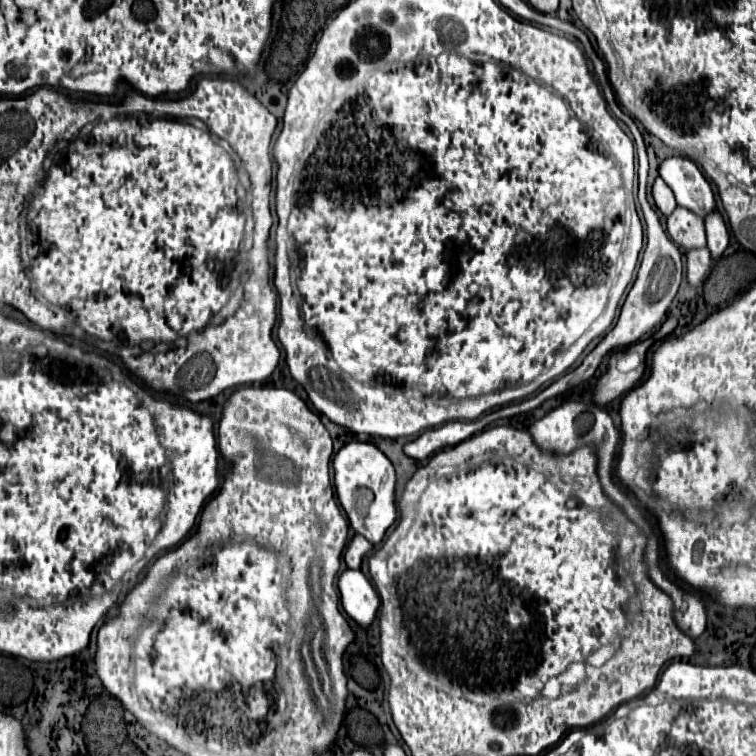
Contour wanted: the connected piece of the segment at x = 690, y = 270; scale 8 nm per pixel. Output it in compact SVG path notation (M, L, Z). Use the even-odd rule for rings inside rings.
M694 249L686 253L686 279L692 287L698 287L704 283L704 279L708 277L710 269L712 269L712 257L710 251L704 249Z

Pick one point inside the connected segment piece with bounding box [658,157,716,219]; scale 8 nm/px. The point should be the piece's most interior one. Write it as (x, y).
(692, 191)

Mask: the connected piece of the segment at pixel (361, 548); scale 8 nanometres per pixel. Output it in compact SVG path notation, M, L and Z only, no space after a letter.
M354 535L348 545L346 545L346 553L344 553L344 561L348 565L348 569L360 569L360 561L362 557L372 549L372 543L366 541L366 537L362 535Z

